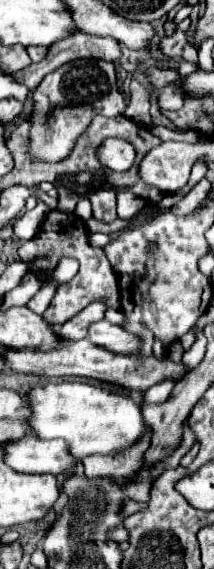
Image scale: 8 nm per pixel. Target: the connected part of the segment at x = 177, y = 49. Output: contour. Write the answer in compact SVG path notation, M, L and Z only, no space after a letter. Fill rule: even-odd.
M187 17L181 23L177 23L175 33L171 37L165 37L161 41L161 49L163 49L163 53L167 53L167 57L175 59L175 57L183 57L185 55L185 59L193 57L191 61L197 61L197 49L187 39L189 27L191 27L191 19Z

